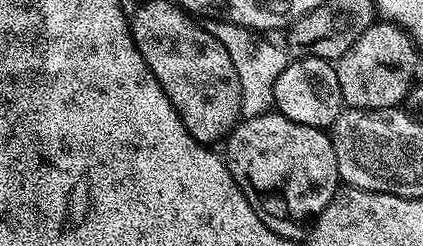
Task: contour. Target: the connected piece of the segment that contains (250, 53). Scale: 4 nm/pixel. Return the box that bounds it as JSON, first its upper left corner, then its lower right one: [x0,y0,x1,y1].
[207,20,291,118]

